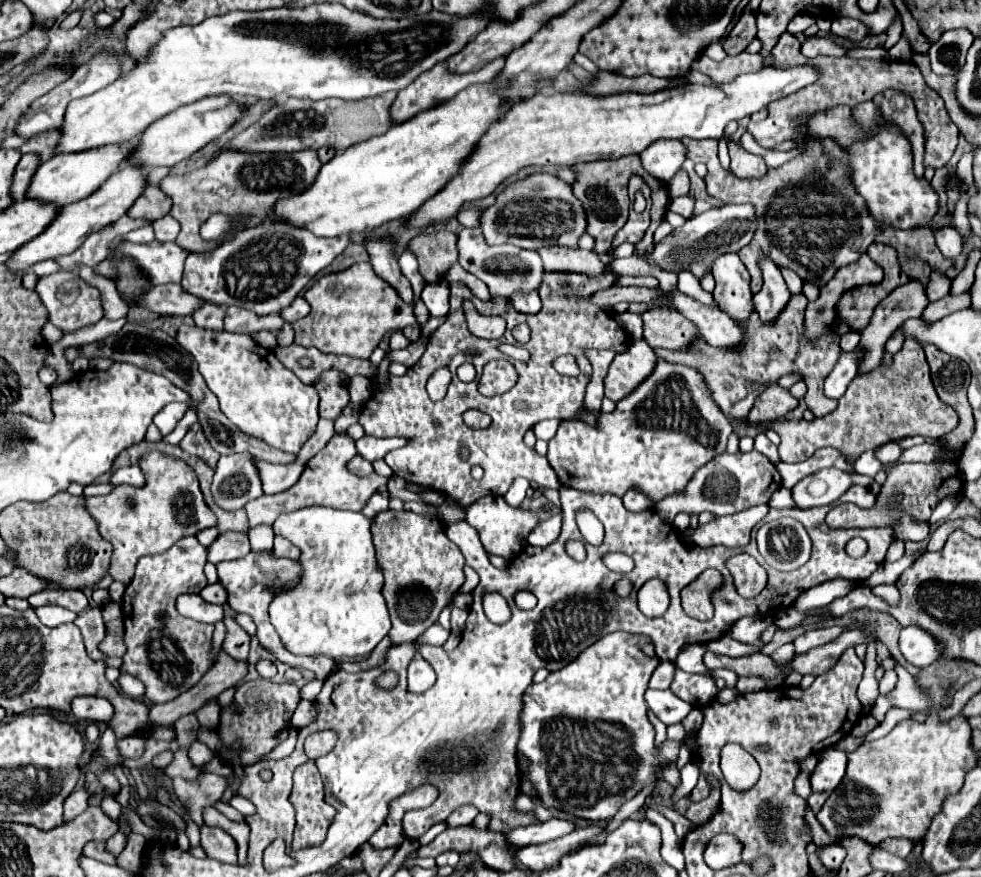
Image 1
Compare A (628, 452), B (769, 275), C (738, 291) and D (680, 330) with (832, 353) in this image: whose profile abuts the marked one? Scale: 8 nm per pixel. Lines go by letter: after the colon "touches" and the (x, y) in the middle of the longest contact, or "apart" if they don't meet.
A: touches (702, 379)
B: touches (775, 317)
C: touches (748, 318)
D: touches (678, 350)

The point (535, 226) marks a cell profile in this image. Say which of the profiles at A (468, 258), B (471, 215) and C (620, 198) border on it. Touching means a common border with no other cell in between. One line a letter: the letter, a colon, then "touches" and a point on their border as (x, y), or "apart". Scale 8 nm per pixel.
A: touches (504, 243)
B: touches (479, 217)
C: touches (582, 205)

